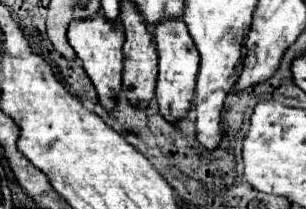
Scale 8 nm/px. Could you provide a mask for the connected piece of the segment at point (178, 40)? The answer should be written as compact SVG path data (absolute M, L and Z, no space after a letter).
M164 20L164 22L156 24L152 34L154 34L156 48L158 48L158 58L160 58L160 62L158 62L160 74L158 74L158 86L156 86L156 102L158 102L162 118L176 124L182 118L186 118L186 114L192 108L200 56L198 56L198 50L194 46L194 40L190 38L190 34L186 30L186 24L180 22L180 20Z

